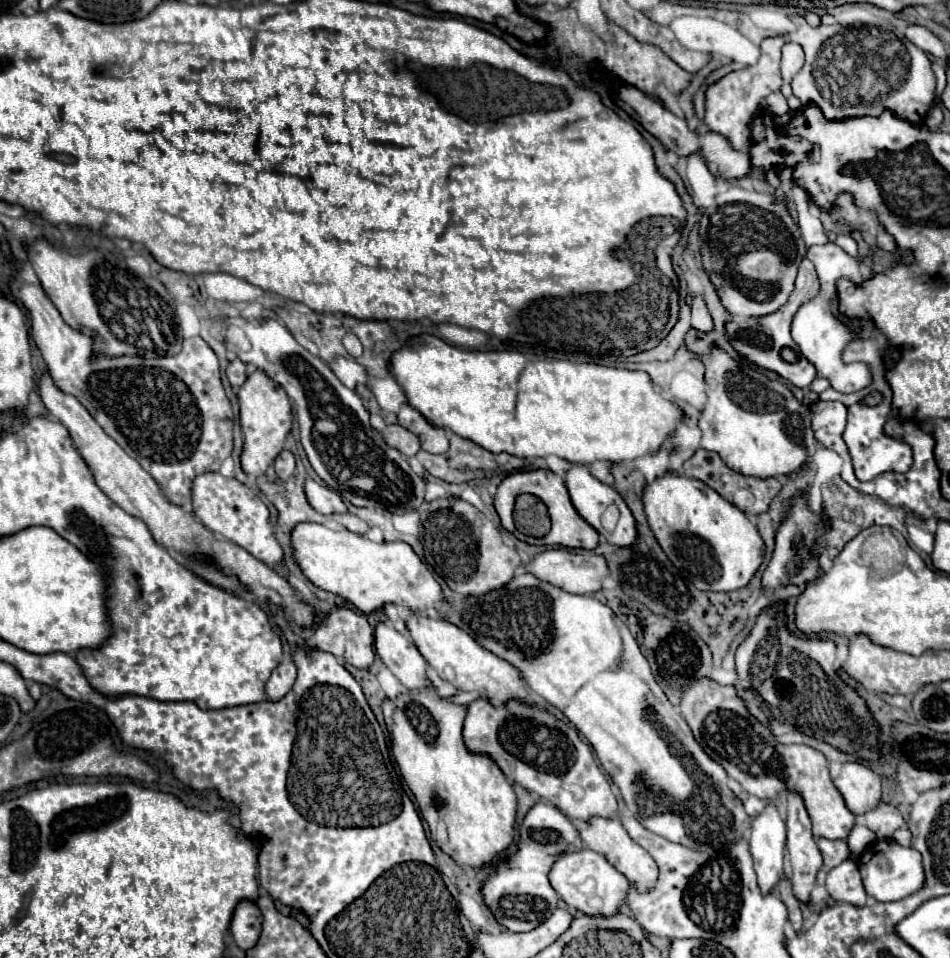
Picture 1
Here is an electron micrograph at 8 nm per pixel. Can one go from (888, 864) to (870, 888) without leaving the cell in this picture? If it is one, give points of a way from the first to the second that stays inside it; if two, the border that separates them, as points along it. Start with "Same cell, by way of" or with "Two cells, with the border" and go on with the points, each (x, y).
Same cell, by way of (882, 877)

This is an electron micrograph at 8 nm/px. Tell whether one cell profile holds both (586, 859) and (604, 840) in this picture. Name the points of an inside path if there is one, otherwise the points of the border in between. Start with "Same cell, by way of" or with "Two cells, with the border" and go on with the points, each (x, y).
Two cells, with the border (584, 847), (605, 856), (607, 862), (621, 872), (630, 882), (630, 885)

